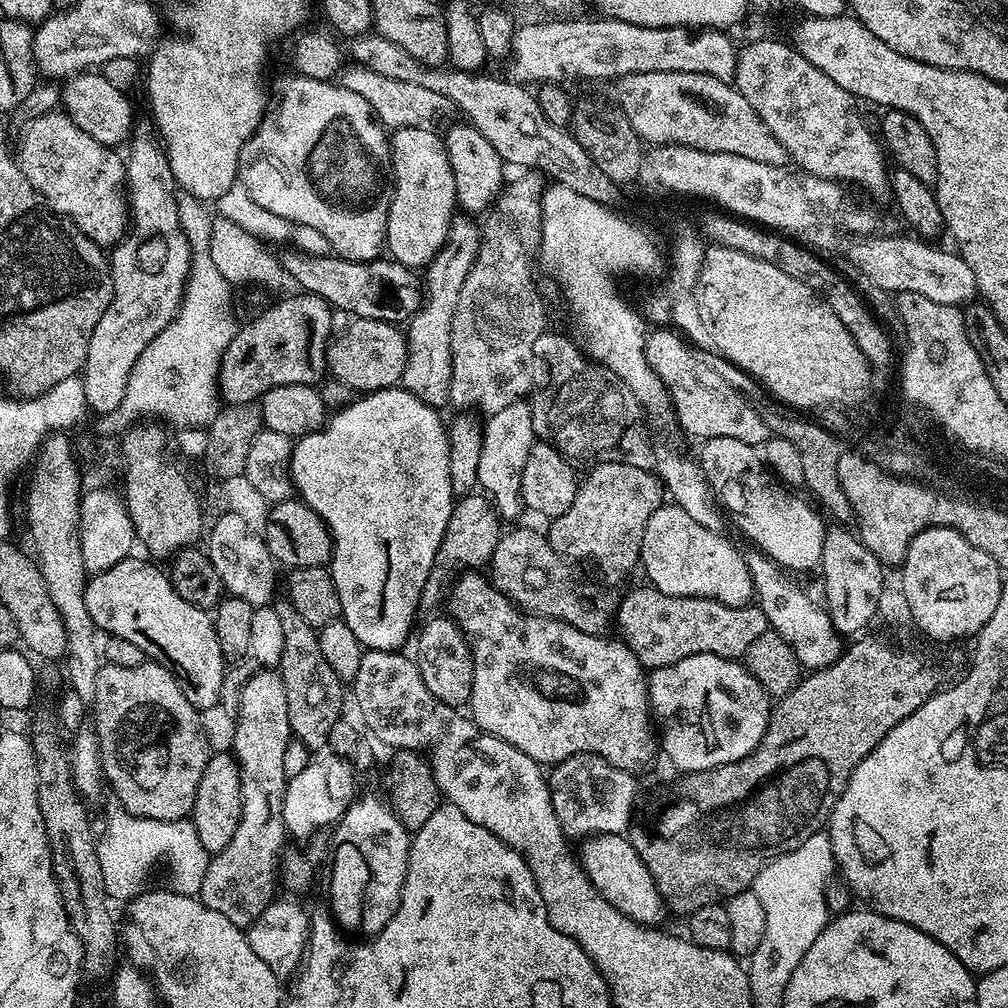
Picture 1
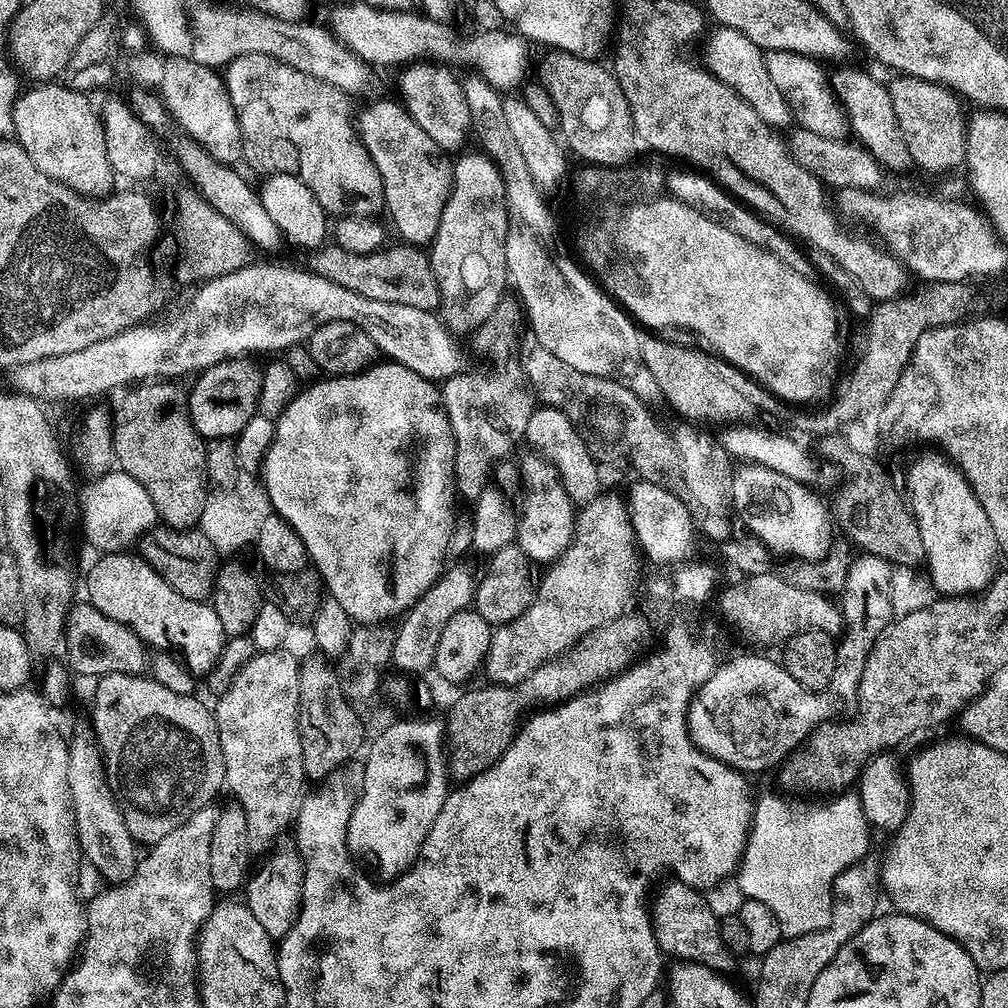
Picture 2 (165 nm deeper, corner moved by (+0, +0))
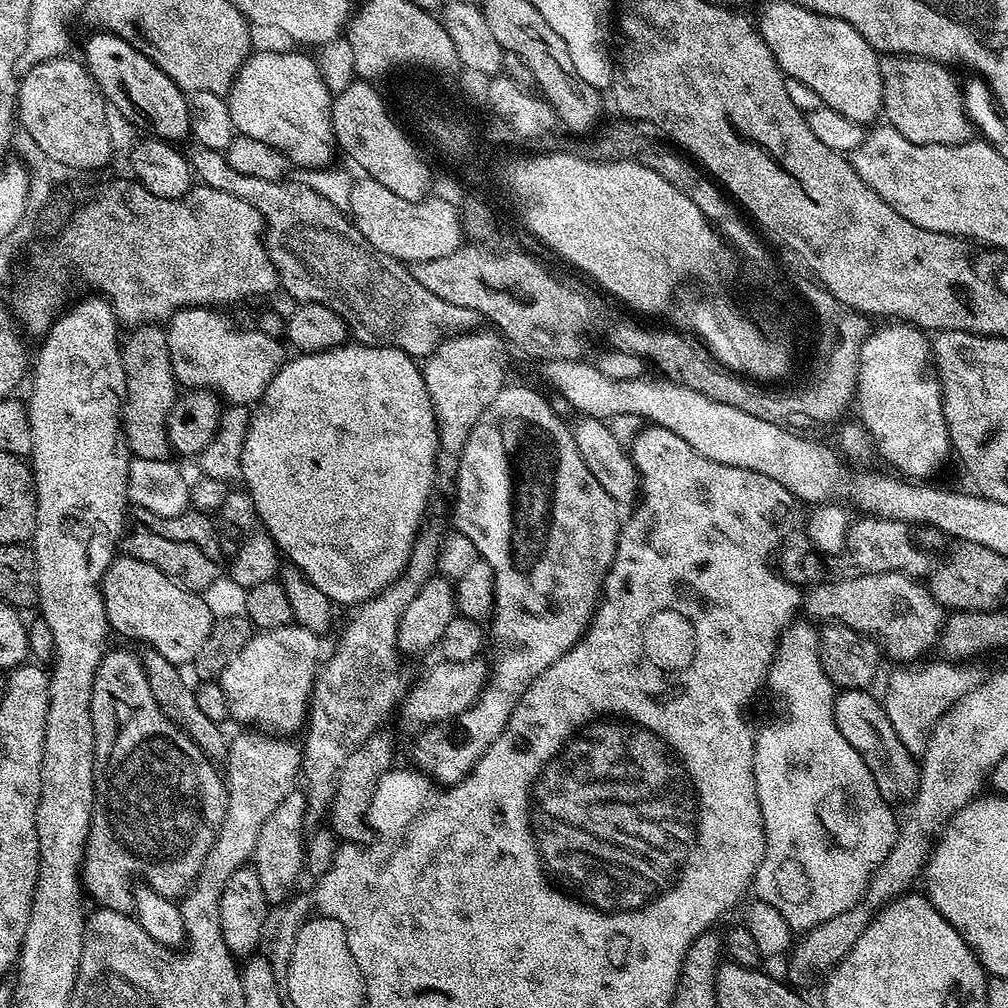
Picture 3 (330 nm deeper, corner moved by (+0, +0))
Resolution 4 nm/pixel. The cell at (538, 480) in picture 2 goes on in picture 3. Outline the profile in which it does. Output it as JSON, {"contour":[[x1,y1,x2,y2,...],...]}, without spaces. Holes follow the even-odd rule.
{"contour":[[520,384,514,385,513,388,511,385,502,389,498,398,494,398,494,402,490,402,490,406,486,406,482,418,478,418,478,422,460,455,460,468,456,471,454,481,455,488,456,505,452,508,452,520,456,523,453,524,455,531,470,538,470,542,474,542,476,547,477,557,485,560,494,570,494,610,490,617,490,640,491,643,492,640,496,643,497,656,496,661,491,661,488,678,484,682,484,693,476,699,474,706,470,706,470,710,462,710,462,714,458,714,452,720,444,720,440,724,434,724,430,728,423,729,417,735,420,737,417,738,416,745,412,748,413,762,411,761,411,763,419,771,428,773,433,780,444,786,454,785,459,780,467,778,469,772,482,758,482,754,486,754,486,750,490,750,490,746,502,734,502,730,506,730,522,694,526,694,526,690,532,682,537,680,550,666,554,666,554,662,558,662,558,658,562,658,562,654,569,652,579,640,584,638,602,595,604,580,608,576,613,558,616,557,616,547,622,527,621,509,616,500,610,498,610,494,606,494,606,490,602,490,598,478,594,478,594,474,590,474,590,470,586,470,586,462,582,462,582,454,578,454,578,446,572,437,571,427,567,423,564,425,563,418,544,401,542,393,535,392,532,388,523,388]]}

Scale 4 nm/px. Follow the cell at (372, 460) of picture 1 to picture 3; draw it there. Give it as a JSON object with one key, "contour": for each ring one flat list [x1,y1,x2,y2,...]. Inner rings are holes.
{"contour":[[349,342,340,348,331,348,325,352,306,352,285,359,284,365,274,374,266,394,255,405,252,421,246,434,242,450,243,487,252,496,256,514,263,531,271,536,276,547,285,557,288,556,295,567,301,568,310,582,322,590,332,600,333,605,352,604,359,606,365,600,371,600,390,582,402,574,406,562,412,553,416,537,422,532,420,523,424,520,424,511,428,508,428,499,432,496,432,484,436,479,436,455,440,453,440,434,436,425,434,406,426,390,421,365,413,357,397,348,376,348,373,344]]}

